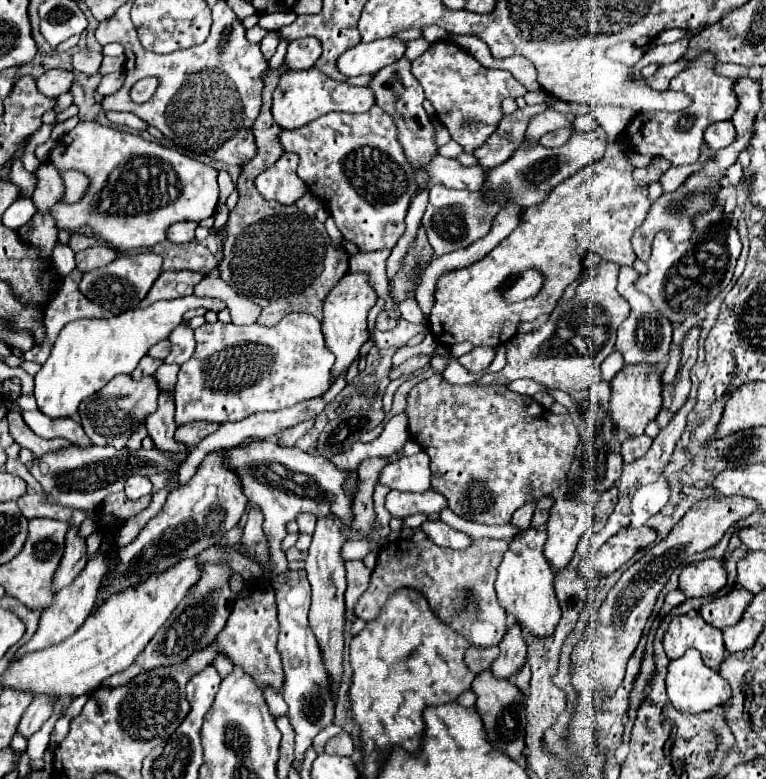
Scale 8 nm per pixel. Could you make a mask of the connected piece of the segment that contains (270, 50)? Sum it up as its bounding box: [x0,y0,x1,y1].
[261,31,277,61]

